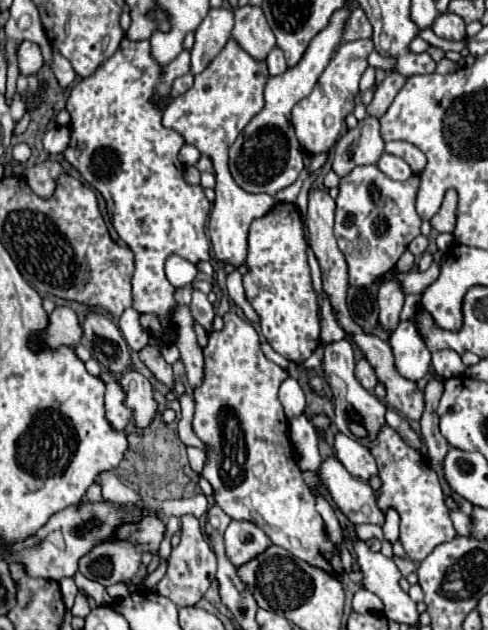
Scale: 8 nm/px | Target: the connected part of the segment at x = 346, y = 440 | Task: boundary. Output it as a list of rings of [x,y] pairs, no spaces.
[[[343,432],[335,434],[333,446],[335,446],[335,456],[347,468],[347,472],[351,472],[355,478],[361,478],[361,480],[369,482],[369,478],[377,474],[375,458],[371,456],[367,446],[363,446],[357,440],[345,436]]]

